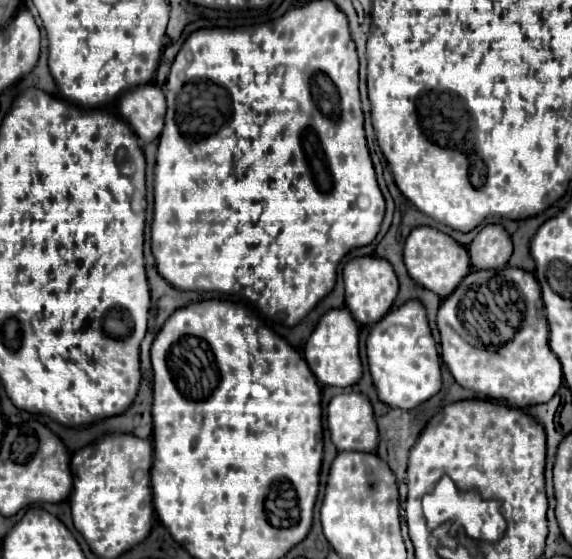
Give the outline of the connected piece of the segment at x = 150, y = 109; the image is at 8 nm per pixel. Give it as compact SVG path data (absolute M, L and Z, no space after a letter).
M143 84L123 94L119 112L127 124L131 124L137 138L143 144L149 144L163 130L165 94L157 84Z

